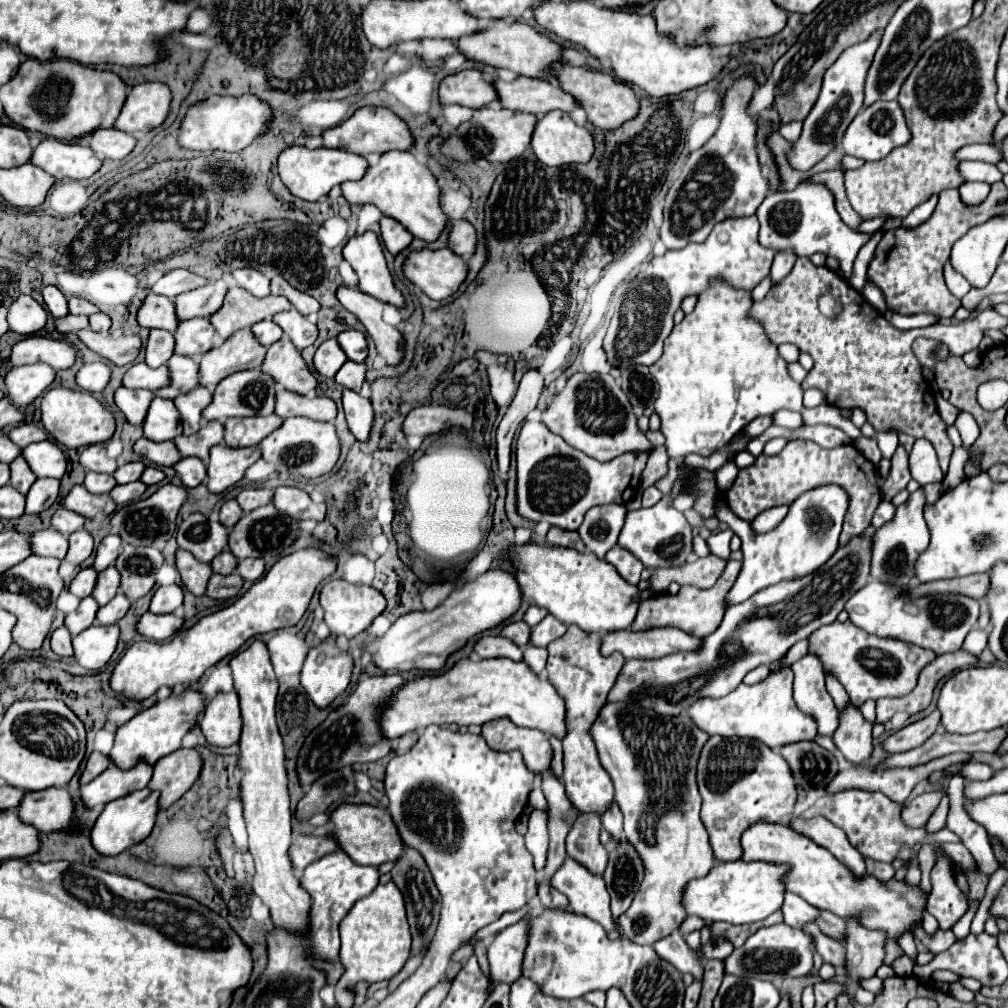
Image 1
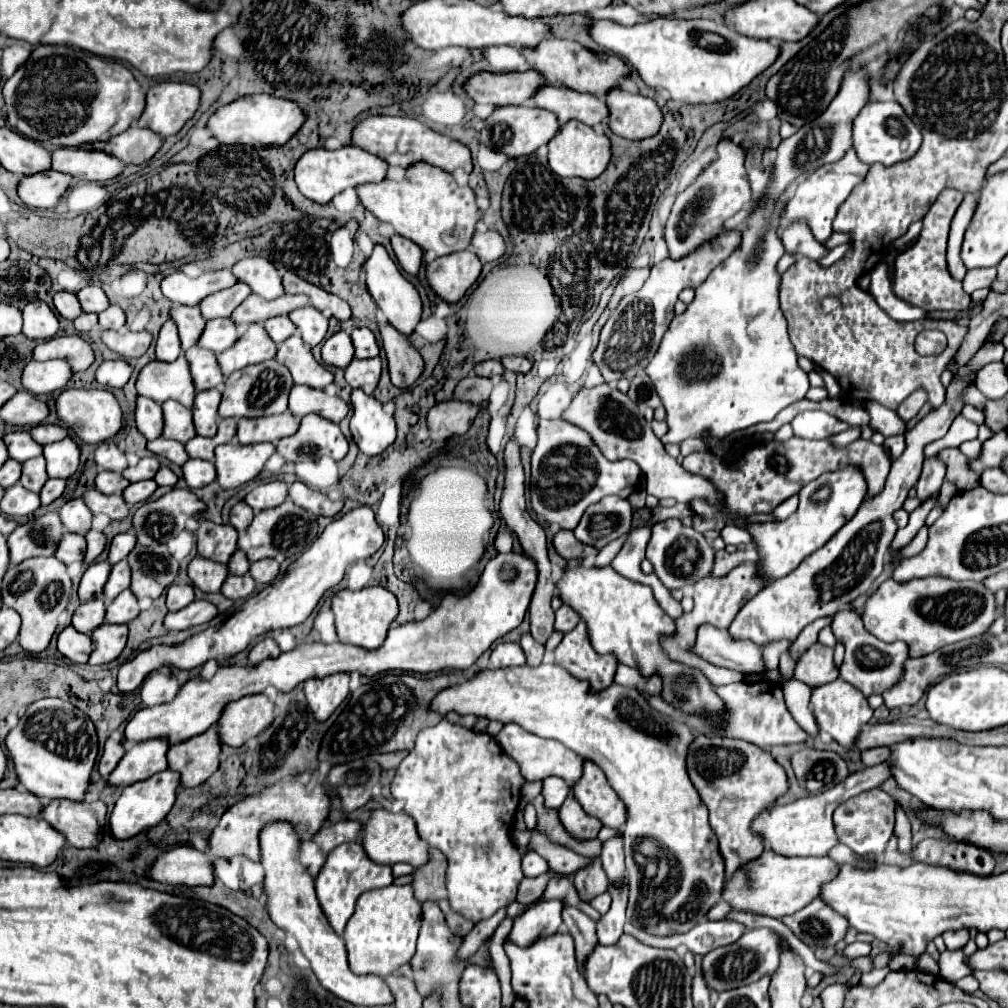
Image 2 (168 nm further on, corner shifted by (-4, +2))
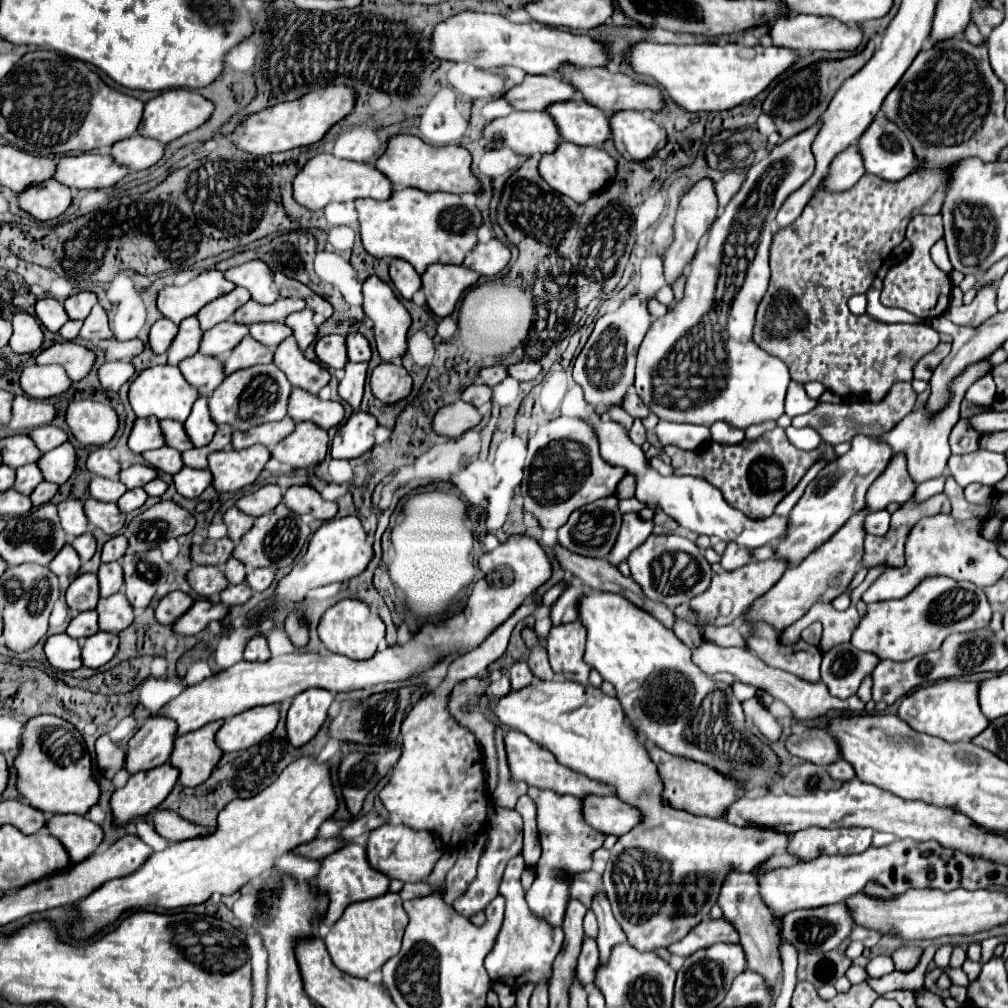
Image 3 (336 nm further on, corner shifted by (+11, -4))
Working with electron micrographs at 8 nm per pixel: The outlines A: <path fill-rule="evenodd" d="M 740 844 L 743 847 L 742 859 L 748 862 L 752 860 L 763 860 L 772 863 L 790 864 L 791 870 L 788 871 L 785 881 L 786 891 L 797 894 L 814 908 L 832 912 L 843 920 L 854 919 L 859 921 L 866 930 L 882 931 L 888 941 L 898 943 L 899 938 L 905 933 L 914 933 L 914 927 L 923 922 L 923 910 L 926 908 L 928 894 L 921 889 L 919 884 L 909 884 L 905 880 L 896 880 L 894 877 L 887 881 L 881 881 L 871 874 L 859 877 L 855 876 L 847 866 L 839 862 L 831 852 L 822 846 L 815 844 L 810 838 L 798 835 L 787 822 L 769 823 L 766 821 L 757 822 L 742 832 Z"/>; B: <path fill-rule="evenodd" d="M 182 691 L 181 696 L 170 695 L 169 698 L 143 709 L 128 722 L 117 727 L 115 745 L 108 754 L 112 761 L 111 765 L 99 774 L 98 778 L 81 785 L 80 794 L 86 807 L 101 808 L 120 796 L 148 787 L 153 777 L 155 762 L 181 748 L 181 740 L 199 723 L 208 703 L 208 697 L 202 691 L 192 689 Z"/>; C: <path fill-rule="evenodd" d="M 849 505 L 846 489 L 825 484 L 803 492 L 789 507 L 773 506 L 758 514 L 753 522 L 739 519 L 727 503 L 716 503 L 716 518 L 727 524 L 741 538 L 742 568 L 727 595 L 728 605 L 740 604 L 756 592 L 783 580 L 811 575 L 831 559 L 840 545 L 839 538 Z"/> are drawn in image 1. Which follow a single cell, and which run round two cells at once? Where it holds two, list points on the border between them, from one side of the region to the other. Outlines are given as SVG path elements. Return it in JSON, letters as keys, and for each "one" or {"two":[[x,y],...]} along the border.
{"A":"one","B":{"two":[[112,763],[127,768],[139,759],[145,759],[153,765]]},"C":{"two":[[788,507],[784,518],[767,531],[758,532],[750,523]]}}

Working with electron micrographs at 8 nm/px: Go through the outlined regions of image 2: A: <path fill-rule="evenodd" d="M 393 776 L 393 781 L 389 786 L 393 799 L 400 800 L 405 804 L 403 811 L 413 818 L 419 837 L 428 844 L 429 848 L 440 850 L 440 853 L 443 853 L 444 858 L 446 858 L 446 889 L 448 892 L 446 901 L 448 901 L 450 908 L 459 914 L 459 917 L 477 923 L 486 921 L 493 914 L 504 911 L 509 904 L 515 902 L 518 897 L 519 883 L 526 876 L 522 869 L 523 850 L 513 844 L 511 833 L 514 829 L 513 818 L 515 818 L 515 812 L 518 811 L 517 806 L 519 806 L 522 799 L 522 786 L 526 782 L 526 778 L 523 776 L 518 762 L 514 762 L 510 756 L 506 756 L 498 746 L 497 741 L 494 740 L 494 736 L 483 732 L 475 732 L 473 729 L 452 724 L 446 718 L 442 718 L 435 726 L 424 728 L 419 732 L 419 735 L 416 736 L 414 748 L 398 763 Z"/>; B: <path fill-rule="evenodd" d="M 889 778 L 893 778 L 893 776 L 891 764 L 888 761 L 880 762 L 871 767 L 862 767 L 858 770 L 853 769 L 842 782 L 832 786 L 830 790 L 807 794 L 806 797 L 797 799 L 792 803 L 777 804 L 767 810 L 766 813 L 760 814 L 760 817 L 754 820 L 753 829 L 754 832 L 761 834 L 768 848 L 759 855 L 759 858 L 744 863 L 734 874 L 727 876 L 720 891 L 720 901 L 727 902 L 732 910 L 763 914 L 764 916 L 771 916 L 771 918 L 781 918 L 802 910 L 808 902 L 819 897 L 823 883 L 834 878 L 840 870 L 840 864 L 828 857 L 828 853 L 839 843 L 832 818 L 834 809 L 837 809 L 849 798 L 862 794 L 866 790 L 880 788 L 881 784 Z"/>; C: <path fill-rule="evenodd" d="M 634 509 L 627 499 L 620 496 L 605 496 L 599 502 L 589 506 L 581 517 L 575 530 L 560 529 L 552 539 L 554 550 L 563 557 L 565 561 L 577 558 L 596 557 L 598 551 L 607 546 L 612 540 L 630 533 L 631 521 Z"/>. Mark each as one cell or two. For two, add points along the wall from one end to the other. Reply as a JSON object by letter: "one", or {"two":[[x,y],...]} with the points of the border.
{"A":"one","B":{"two":[[768,848],[787,856],[827,856]]},"C":{"two":[[571,531],[583,543],[587,543],[598,550]]}}

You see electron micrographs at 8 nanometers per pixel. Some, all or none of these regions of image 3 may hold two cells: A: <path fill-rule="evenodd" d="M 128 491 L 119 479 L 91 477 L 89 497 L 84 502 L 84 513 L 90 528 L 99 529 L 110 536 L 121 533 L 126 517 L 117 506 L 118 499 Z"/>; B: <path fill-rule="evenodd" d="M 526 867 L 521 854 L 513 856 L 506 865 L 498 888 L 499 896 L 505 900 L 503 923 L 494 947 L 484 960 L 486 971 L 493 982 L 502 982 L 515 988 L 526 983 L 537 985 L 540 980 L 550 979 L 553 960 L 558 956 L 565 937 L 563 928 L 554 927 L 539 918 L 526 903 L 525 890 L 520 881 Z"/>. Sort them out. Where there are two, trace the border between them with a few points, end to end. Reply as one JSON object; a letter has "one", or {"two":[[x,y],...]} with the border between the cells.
{"A":{"two":[[89,497],[103,501],[116,503]]},"B":"one"}

